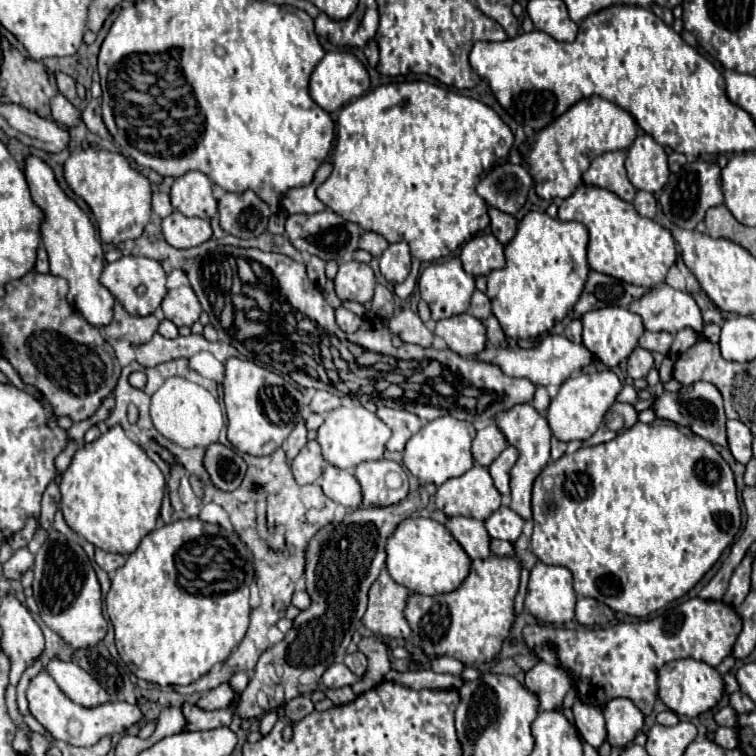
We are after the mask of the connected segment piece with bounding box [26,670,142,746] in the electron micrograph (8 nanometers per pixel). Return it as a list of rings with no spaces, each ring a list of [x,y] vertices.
[[[44,670],[30,680],[30,686],[26,690],[26,698],[30,704],[30,714],[52,734],[52,738],[68,742],[72,746],[92,746],[102,736],[126,732],[130,726],[134,726],[142,720],[140,708],[134,704],[128,704],[128,702],[108,702],[108,704],[102,704],[96,708],[78,706],[58,688],[54,678]]]

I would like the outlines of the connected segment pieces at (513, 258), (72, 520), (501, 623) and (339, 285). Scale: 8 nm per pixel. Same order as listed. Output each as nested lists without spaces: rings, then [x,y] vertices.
[[[528,212],[520,222],[516,236],[504,246],[506,266],[502,270],[492,270],[488,274],[488,290],[486,296],[492,300],[492,314],[498,318],[506,336],[518,338],[534,338],[538,334],[548,332],[556,322],[568,316],[580,292],[584,288],[588,276],[586,264],[586,244],[588,230],[580,222],[562,222],[558,218],[550,218],[546,212]]]
[[[114,426],[94,442],[88,442],[76,450],[68,470],[62,474],[60,492],[60,510],[64,514],[64,520],[78,536],[86,538],[96,548],[102,548],[106,552],[132,554],[138,548],[140,540],[150,534],[156,526],[164,496],[164,474],[144,454],[144,450],[124,434],[120,426]]]
[[[490,554],[484,560],[474,560],[470,574],[460,588],[440,596],[410,596],[406,620],[412,628],[412,638],[424,654],[452,656],[466,666],[488,662],[498,654],[514,622],[514,596],[518,584],[520,564],[514,556]]]
[[[356,260],[340,264],[338,274],[334,278],[334,288],[340,300],[366,304],[374,296],[374,286],[376,286],[376,280],[374,280],[372,268]]]

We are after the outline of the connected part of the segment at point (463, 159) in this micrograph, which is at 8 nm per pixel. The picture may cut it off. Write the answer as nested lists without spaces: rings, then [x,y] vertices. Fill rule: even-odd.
[[[424,80],[384,84],[342,108],[332,174],[318,186],[316,196],[362,230],[372,230],[388,242],[406,240],[414,258],[440,260],[490,224],[488,206],[476,194],[476,184],[490,168],[508,158],[512,142],[512,130],[502,118],[474,98]]]

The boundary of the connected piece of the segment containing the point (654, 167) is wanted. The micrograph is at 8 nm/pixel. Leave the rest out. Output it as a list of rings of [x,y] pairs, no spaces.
[[[640,134],[626,154],[626,172],[636,190],[662,190],[670,174],[664,148],[652,136]]]

